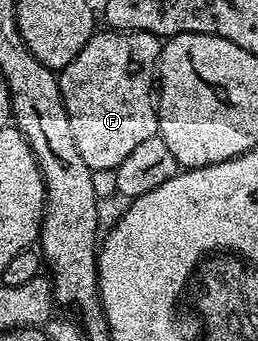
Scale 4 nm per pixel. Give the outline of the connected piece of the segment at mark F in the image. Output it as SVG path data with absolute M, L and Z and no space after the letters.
M113 29L99 30L93 37L86 42L84 49L76 53L76 57L66 67L61 68L58 75L58 88L62 94L62 104L68 113L68 125L72 125L72 137L76 141L76 149L80 149L80 157L84 157L84 165L88 165L95 173L113 172L115 167L140 145L140 141L148 141L148 137L158 135L158 113L156 110L156 99L152 92L156 87L156 68L158 65L158 53L160 50L159 36L152 34L151 31L115 31Z

